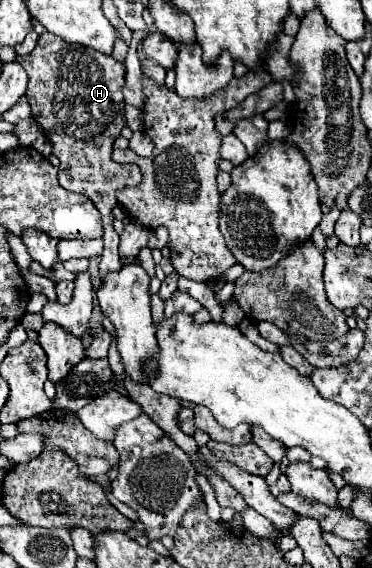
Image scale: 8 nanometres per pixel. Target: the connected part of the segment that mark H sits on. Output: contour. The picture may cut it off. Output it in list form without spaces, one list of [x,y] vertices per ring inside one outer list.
[[[50,32],[40,34],[34,52],[18,56],[18,62],[30,76],[26,96],[32,106],[32,118],[40,124],[44,136],[52,140],[52,154],[60,160],[58,178],[62,188],[84,194],[102,214],[104,252],[100,256],[100,276],[104,278],[120,266],[118,234],[112,228],[116,190],[140,180],[140,174],[132,174],[130,166],[120,166],[110,158],[112,144],[126,126],[126,102],[122,96],[126,68],[112,56],[82,44],[68,44]]]

